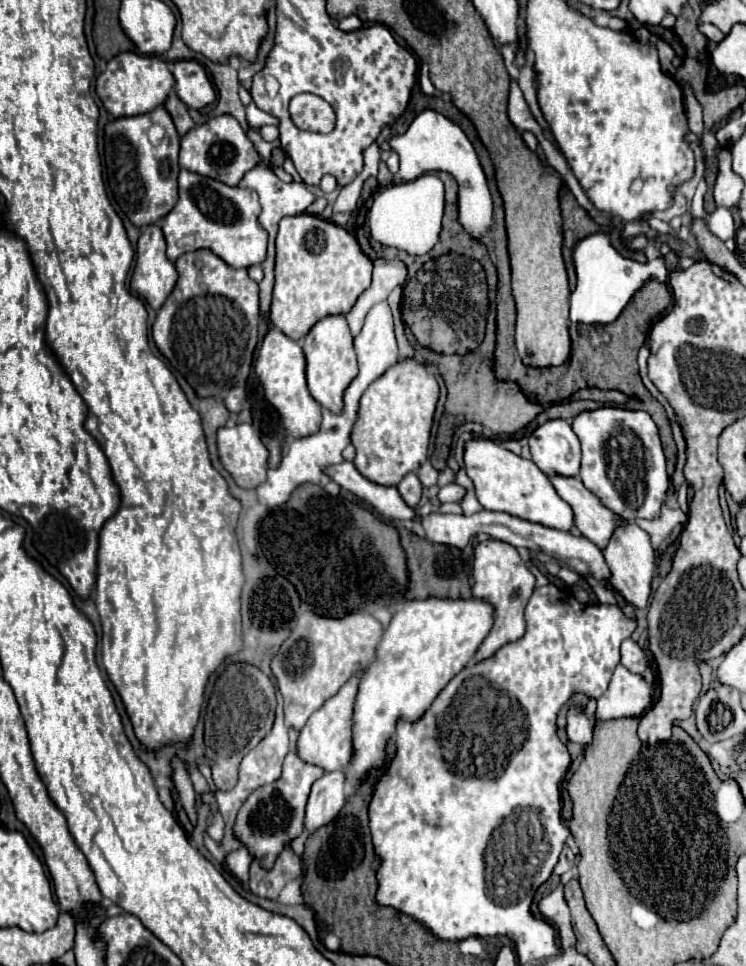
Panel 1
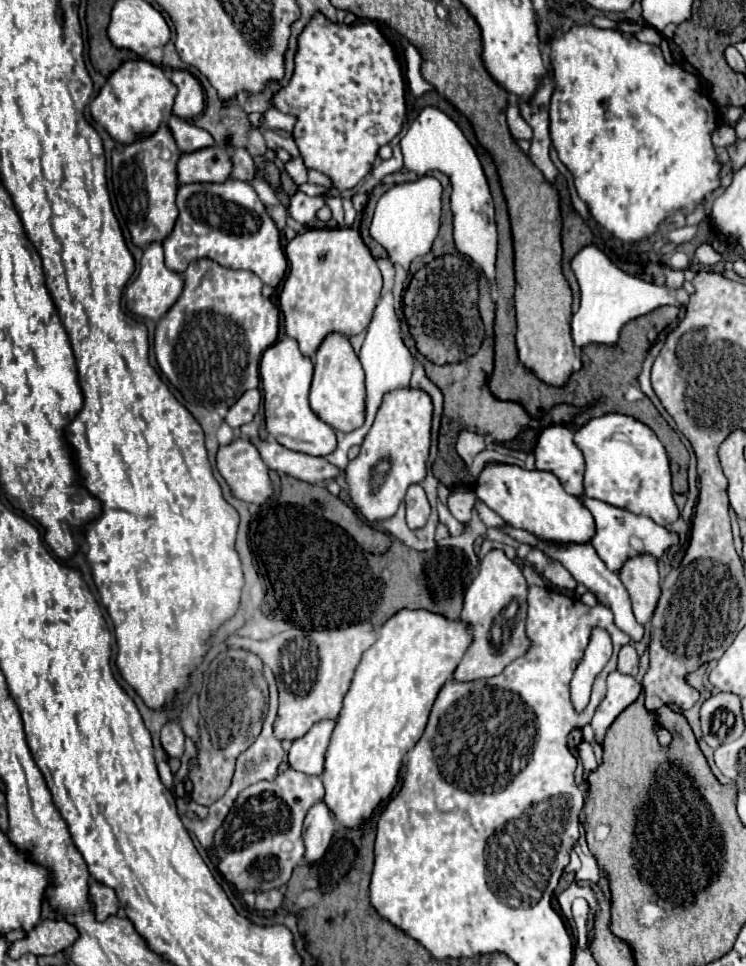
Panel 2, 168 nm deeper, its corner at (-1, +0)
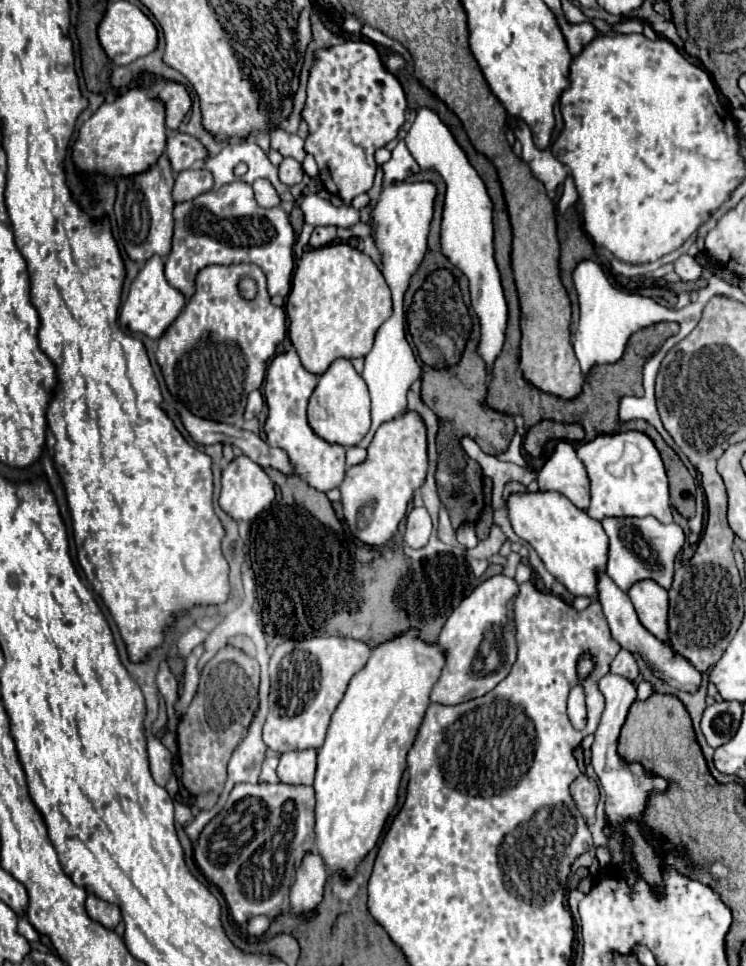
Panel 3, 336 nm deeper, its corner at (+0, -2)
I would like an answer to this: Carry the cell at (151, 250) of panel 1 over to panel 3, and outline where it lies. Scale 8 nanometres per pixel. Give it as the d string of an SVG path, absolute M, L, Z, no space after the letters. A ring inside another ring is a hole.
M152 256L144 268L138 272L138 276L134 278L132 286L130 286L130 292L128 292L128 298L122 306L122 312L120 312L120 324L124 328L128 328L130 332L138 332L138 334L144 334L152 340L158 340L166 330L168 326L178 318L178 314L182 312L186 304L186 298L182 292L178 292L176 288L172 288L164 276L164 262L160 256Z

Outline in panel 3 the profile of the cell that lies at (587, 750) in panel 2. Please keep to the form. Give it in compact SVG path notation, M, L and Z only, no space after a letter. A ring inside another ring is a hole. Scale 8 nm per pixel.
M578 776L578 780L574 780L574 784L570 786L570 792L572 792L572 798L580 810L580 814L584 816L586 824L594 824L596 820L596 806L598 804L598 796L600 796L600 790L598 790L598 784L588 778L588 776Z

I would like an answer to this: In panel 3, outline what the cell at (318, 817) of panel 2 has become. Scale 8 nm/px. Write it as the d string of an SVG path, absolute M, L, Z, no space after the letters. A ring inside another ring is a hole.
M310 852L298 868L298 876L294 888L290 888L290 912L296 916L308 914L322 902L324 884L326 884L326 868L318 852Z

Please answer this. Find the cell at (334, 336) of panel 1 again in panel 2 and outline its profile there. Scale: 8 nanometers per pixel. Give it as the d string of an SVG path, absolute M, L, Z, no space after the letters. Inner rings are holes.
M339 332L327 334L313 356L313 364L315 364L315 374L313 374L311 394L309 394L313 412L335 430L351 432L359 428L365 420L363 418L363 402L365 402L365 382L363 380L365 376L363 376L361 362L349 338Z

